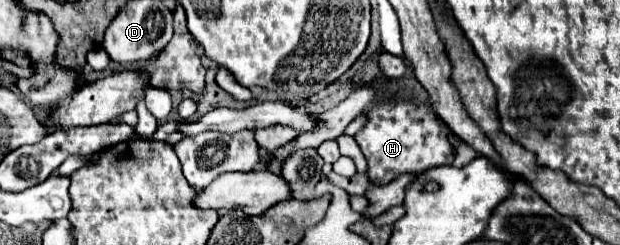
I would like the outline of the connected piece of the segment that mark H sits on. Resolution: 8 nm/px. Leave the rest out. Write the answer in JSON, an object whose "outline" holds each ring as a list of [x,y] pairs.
{"outline":[[[412,95],[384,97],[366,113],[366,119],[366,125],[354,135],[354,139],[368,161],[366,175],[372,185],[386,185],[404,173],[422,175],[434,167],[452,165],[454,153],[452,143],[448,141],[448,131],[432,111],[428,99]]]}

